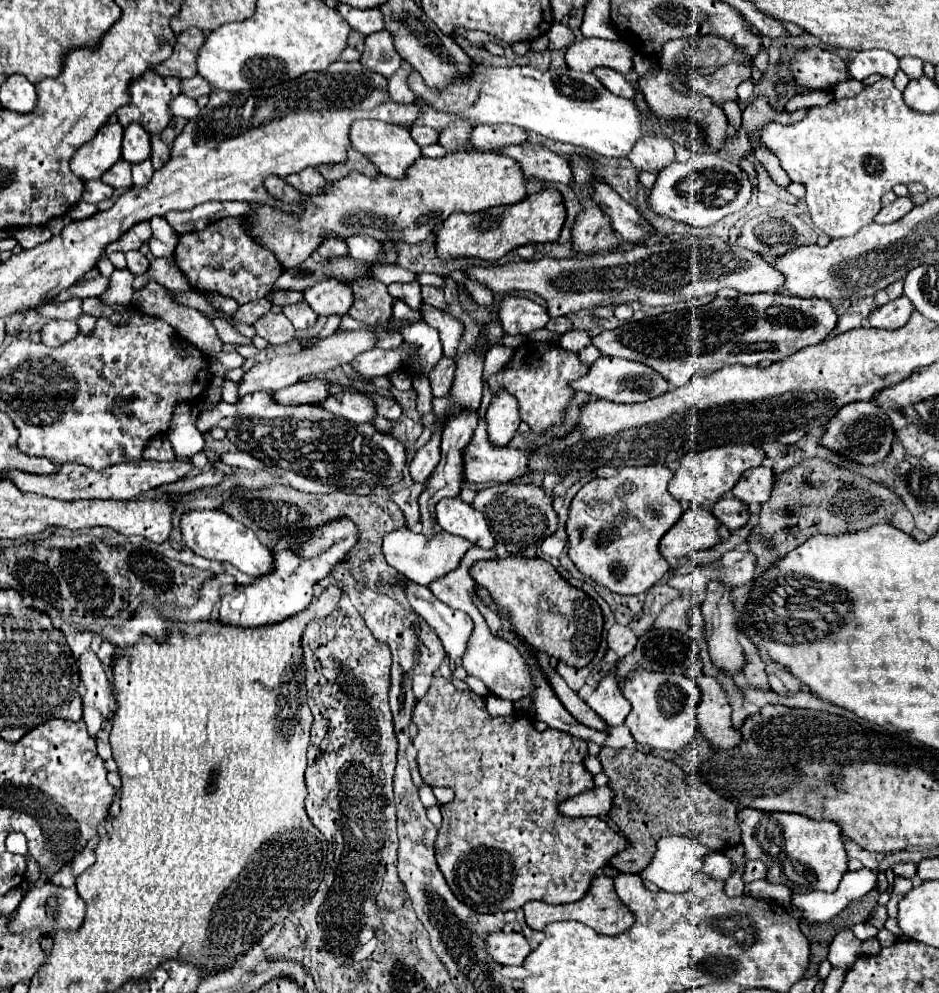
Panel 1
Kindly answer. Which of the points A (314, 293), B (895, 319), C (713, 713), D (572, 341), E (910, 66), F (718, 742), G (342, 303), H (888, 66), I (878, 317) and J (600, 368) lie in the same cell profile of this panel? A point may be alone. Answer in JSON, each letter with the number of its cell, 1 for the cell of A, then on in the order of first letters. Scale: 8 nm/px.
{"A":1,"B":2,"C":3,"D":4,"E":5,"F":3,"G":1,"H":6,"I":2,"J":7}

